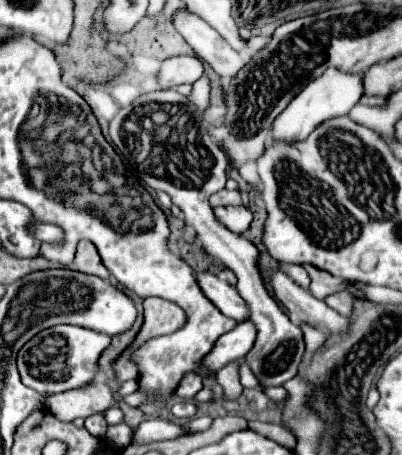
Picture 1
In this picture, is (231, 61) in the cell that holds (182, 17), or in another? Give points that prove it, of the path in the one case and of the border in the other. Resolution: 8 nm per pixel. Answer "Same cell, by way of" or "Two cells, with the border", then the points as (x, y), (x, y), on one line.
Same cell, by way of (205, 43)

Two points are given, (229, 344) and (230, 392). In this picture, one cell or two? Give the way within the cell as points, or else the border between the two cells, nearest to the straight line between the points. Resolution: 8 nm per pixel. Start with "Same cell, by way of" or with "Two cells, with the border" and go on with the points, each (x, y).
Two cells, with the border (214, 375), (219, 370), (221, 370), (221, 368), (224, 368), (227, 364), (230, 364), (232, 361), (238, 360), (242, 357), (246, 357)

